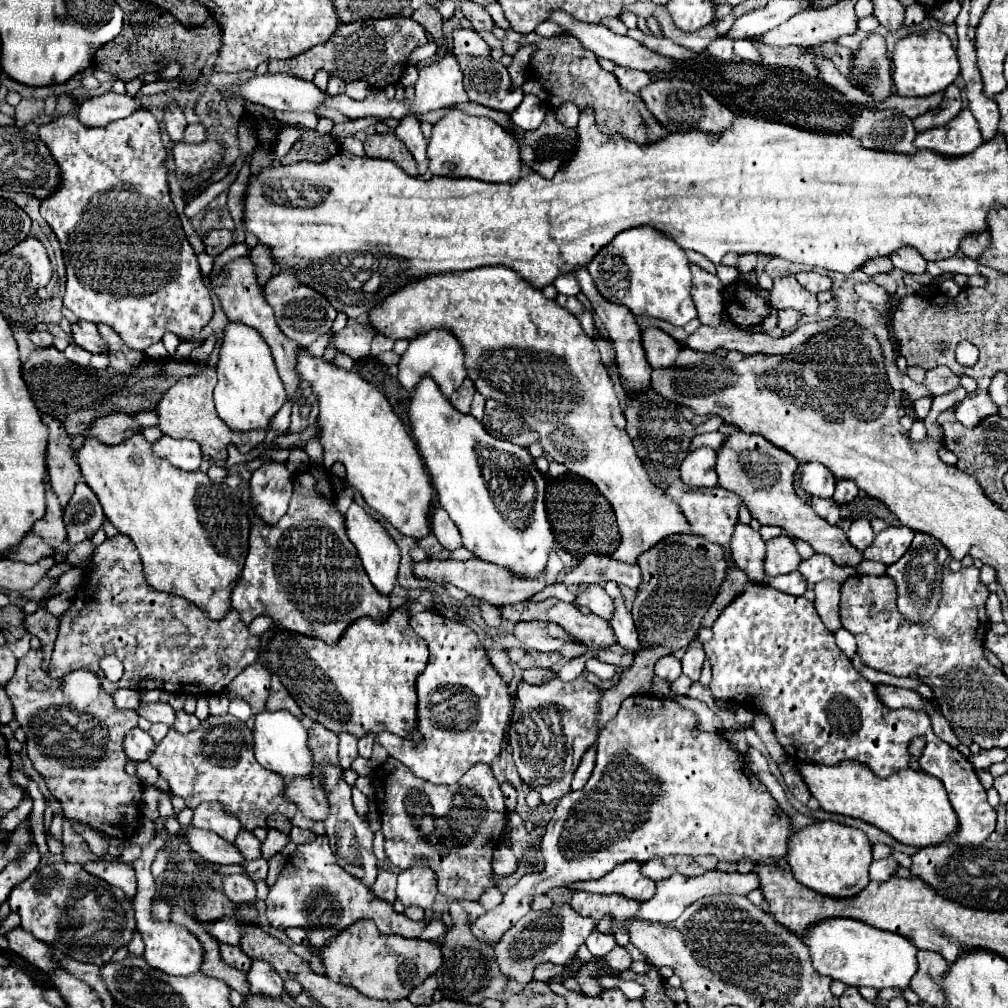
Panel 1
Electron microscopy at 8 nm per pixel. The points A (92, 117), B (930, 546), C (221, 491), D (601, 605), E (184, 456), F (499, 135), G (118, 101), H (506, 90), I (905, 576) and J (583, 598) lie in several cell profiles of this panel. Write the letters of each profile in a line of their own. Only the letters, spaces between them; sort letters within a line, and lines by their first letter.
A G
B I
C
D J
E
F
H

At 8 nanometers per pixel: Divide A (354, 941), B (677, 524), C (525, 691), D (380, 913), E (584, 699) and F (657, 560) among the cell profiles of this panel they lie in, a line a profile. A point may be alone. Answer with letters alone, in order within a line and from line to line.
A
B
C E
D
F

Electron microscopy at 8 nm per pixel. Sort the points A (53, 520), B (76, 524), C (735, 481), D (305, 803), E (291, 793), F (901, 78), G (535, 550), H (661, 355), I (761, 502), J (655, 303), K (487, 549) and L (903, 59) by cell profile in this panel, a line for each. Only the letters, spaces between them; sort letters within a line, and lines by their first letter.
A
B
C I
D E
F L
G K
H
J

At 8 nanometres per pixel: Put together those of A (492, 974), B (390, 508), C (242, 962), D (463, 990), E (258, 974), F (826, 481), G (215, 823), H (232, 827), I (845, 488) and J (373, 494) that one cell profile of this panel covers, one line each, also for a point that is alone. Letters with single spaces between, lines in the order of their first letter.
A D
B J
C
E
F
G H
I

